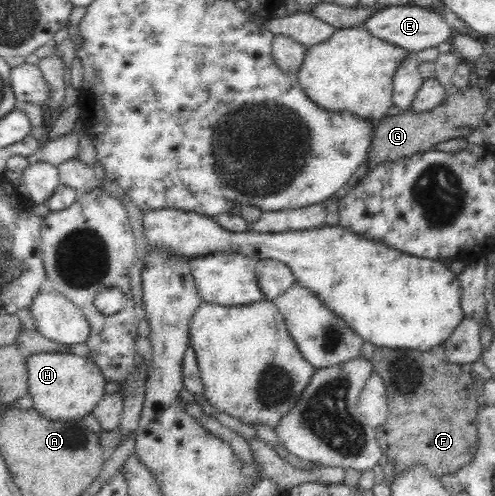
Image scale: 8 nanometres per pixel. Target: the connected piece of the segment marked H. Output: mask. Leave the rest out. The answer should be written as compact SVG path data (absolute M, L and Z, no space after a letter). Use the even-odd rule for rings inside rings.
M67 350L37 352L26 358L27 390L39 414L51 420L81 419L105 396L105 377L88 356L77 356Z

